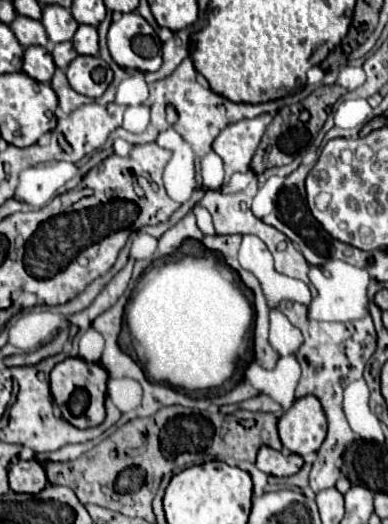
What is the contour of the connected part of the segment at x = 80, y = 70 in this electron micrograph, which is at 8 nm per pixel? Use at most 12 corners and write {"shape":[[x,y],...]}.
{"shape":[[76,56],[66,68],[70,86],[100,98],[108,84],[102,58]]}

